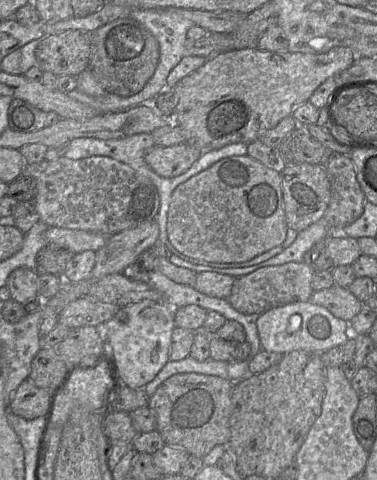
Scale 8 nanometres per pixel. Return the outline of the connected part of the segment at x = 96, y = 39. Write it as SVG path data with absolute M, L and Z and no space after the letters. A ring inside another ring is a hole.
M131 16L111 21L90 32L89 67L107 93L129 97L140 92L157 68L160 51L153 34Z

